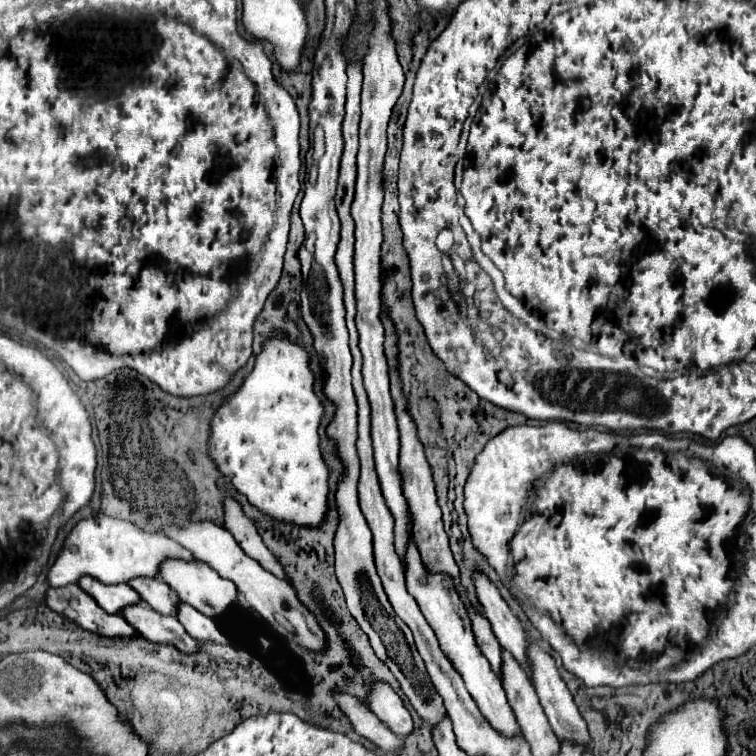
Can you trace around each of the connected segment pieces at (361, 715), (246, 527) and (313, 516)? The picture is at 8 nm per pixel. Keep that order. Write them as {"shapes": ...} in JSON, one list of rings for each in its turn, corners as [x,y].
{"shapes":[[[[332,692],[332,696],[340,710],[346,714],[346,718],[350,718],[356,734],[366,736],[370,742],[374,742],[386,752],[396,752],[398,748],[402,748],[404,738],[390,732],[390,728],[382,720],[378,720],[362,700],[346,692]]],[[[226,498],[224,500],[224,526],[232,532],[232,536],[236,538],[236,542],[240,544],[240,548],[254,558],[264,570],[272,572],[278,578],[288,580],[286,576],[282,576],[282,566],[278,566],[278,560],[274,560],[272,552],[262,544],[260,534],[256,532],[256,526],[250,518],[246,518],[246,514],[242,512],[242,506],[238,500],[234,498]]],[[[272,336],[264,344],[252,374],[216,412],[210,436],[210,454],[224,478],[228,478],[250,504],[262,508],[268,516],[278,516],[278,520],[298,520],[298,524],[316,524],[322,520],[328,496],[328,468],[322,462],[318,448],[318,426],[324,408],[322,402],[316,400],[318,396],[314,394],[312,384],[314,376],[308,368],[308,354],[304,348],[286,336]]]]}

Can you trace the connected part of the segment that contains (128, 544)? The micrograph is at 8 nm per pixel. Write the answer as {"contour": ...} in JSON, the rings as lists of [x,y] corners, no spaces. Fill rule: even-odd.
{"contour":[[[98,512],[96,516],[82,518],[70,530],[46,578],[48,584],[54,588],[66,586],[68,582],[78,582],[78,576],[82,574],[98,578],[102,584],[120,584],[128,582],[134,576],[158,578],[158,564],[164,560],[164,556],[192,556],[192,554],[186,552],[186,548],[182,548],[178,542],[162,534],[144,532],[130,520],[112,518],[106,516],[104,512]]]}

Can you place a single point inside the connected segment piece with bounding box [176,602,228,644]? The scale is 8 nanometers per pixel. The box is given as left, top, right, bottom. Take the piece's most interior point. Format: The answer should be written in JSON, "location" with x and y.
{"location":[201,627]}

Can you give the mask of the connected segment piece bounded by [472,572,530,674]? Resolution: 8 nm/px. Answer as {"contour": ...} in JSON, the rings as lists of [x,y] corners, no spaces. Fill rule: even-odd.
{"contour":[[[482,572],[472,574],[472,582],[476,588],[478,602],[484,608],[484,616],[488,618],[494,636],[498,638],[500,646],[512,652],[512,656],[522,664],[522,668],[530,674],[530,668],[526,664],[526,644],[528,636],[520,624],[520,620],[512,614],[508,604],[502,600],[498,588],[490,582],[490,578]]]}

